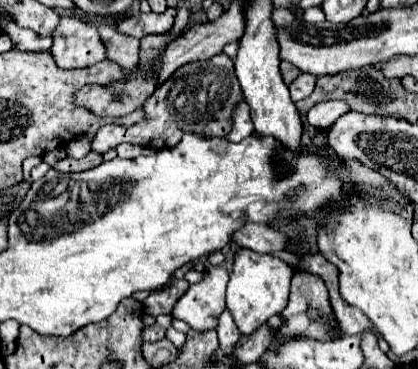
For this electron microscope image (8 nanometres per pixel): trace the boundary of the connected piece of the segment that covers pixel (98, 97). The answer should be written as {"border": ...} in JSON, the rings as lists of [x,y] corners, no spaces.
{"border":[[[151,69],[133,71],[129,81],[115,81],[107,87],[85,85],[77,91],[77,103],[101,117],[121,117],[143,107],[143,101],[157,89]]]}

